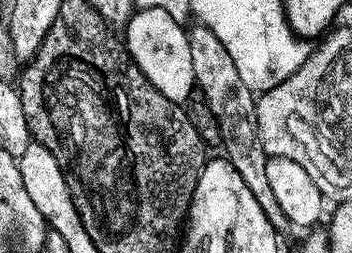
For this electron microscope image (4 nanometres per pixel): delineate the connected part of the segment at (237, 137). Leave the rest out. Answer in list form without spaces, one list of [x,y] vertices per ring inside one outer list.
[[[198,24],[192,27],[187,30],[187,39],[189,56],[193,56],[193,76],[198,93],[202,94],[203,99],[209,104],[213,116],[217,116],[217,124],[221,128],[222,153],[227,161],[233,164],[233,168],[241,172],[241,180],[245,180],[249,192],[257,196],[257,204],[261,204],[265,216],[276,231],[290,231],[293,225],[281,210],[276,197],[273,196],[272,185],[268,181],[269,176],[265,173],[265,164],[269,155],[259,138],[256,95],[245,84],[245,80],[241,80],[241,72],[237,72],[237,64],[233,64],[233,56],[229,56],[225,44],[221,44],[221,40],[213,36],[211,29]]]

